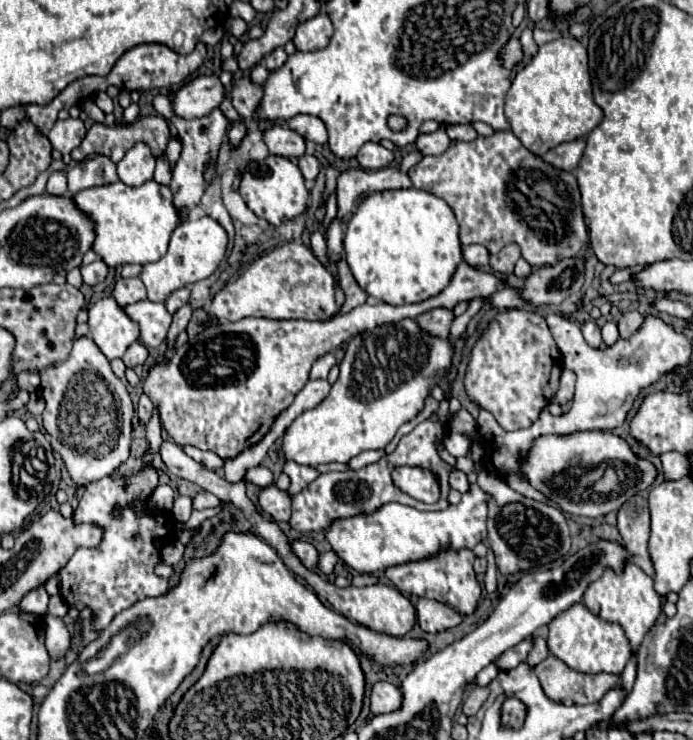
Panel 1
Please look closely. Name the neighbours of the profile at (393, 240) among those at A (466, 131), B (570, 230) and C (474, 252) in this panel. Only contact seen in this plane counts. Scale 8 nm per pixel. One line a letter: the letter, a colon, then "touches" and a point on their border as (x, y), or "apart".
A: apart
B: touches (446, 204)
C: touches (461, 254)

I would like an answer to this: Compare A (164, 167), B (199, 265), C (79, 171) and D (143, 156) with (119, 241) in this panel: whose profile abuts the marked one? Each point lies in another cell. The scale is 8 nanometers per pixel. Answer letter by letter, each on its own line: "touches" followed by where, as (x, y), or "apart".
A: touches (160, 182)
B: touches (167, 246)
C: touches (94, 186)
D: touches (134, 186)

